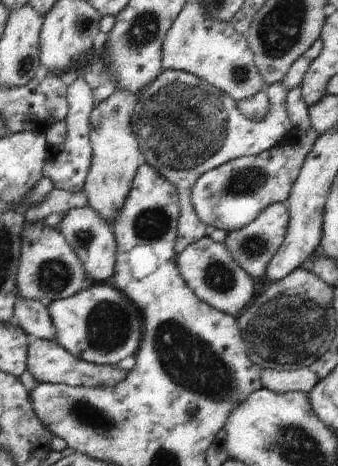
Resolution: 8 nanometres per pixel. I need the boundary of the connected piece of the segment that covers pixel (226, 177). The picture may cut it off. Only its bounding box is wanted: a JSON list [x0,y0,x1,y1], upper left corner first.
[191,126,318,233]

